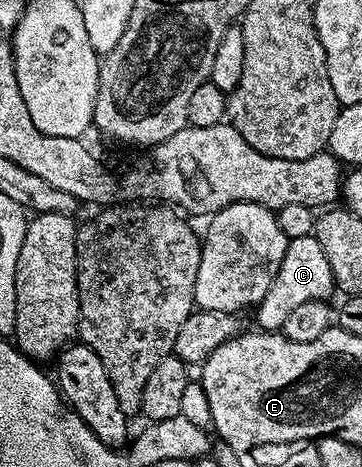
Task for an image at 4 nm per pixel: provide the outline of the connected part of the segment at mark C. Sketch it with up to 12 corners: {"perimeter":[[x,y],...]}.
{"perimeter":[[314,234],[290,240],[257,326],[281,332],[301,307],[335,294]]}

